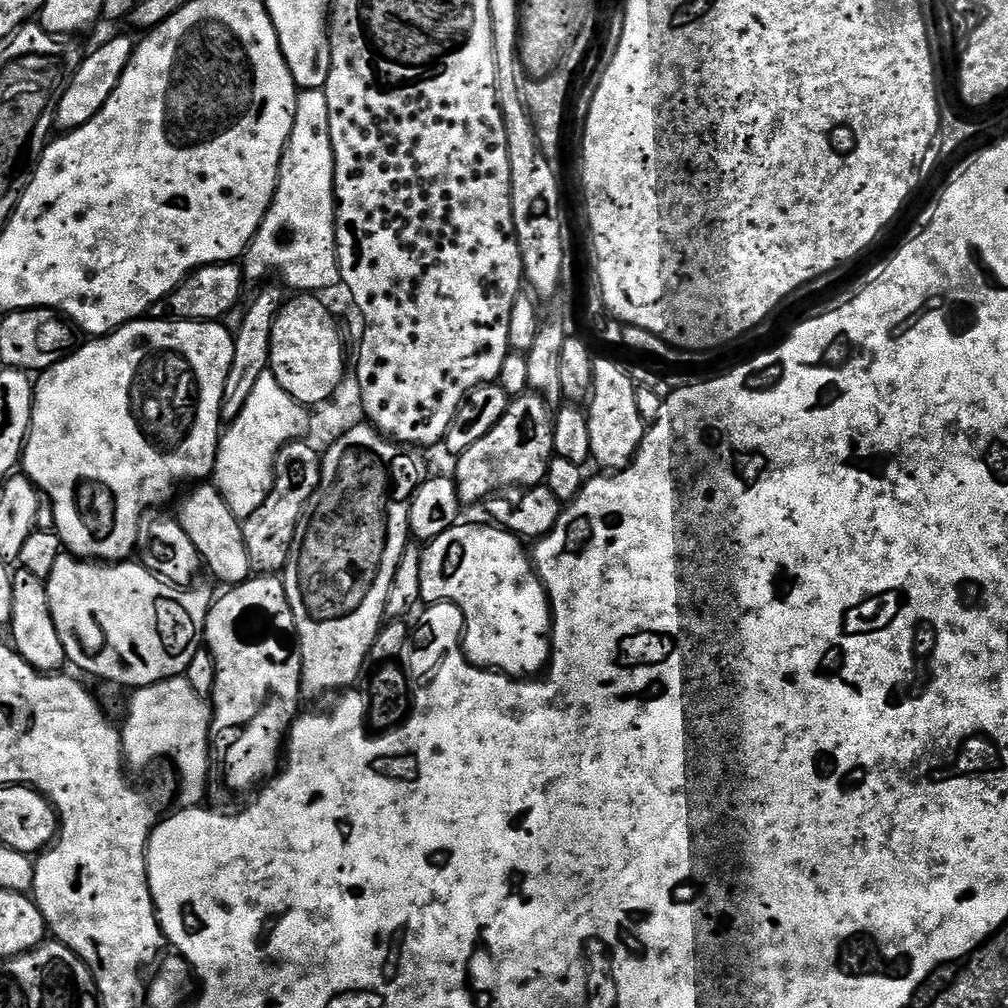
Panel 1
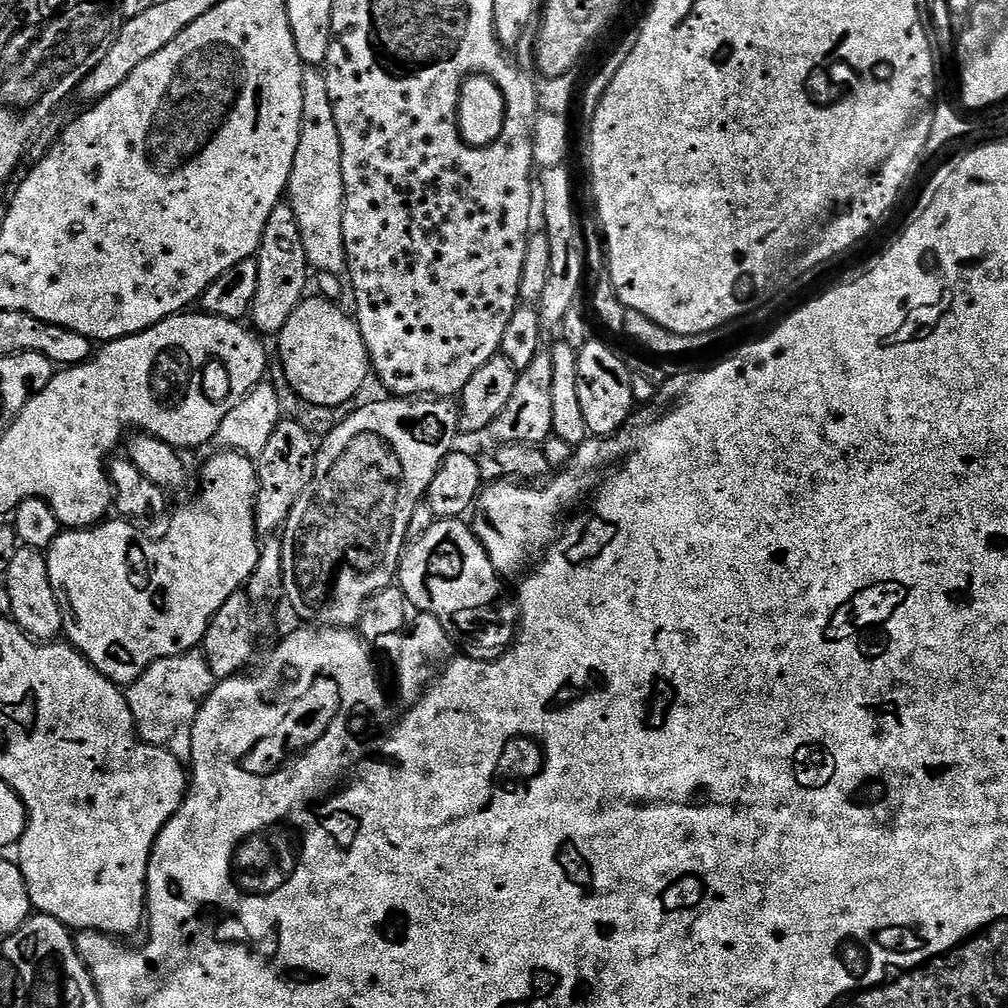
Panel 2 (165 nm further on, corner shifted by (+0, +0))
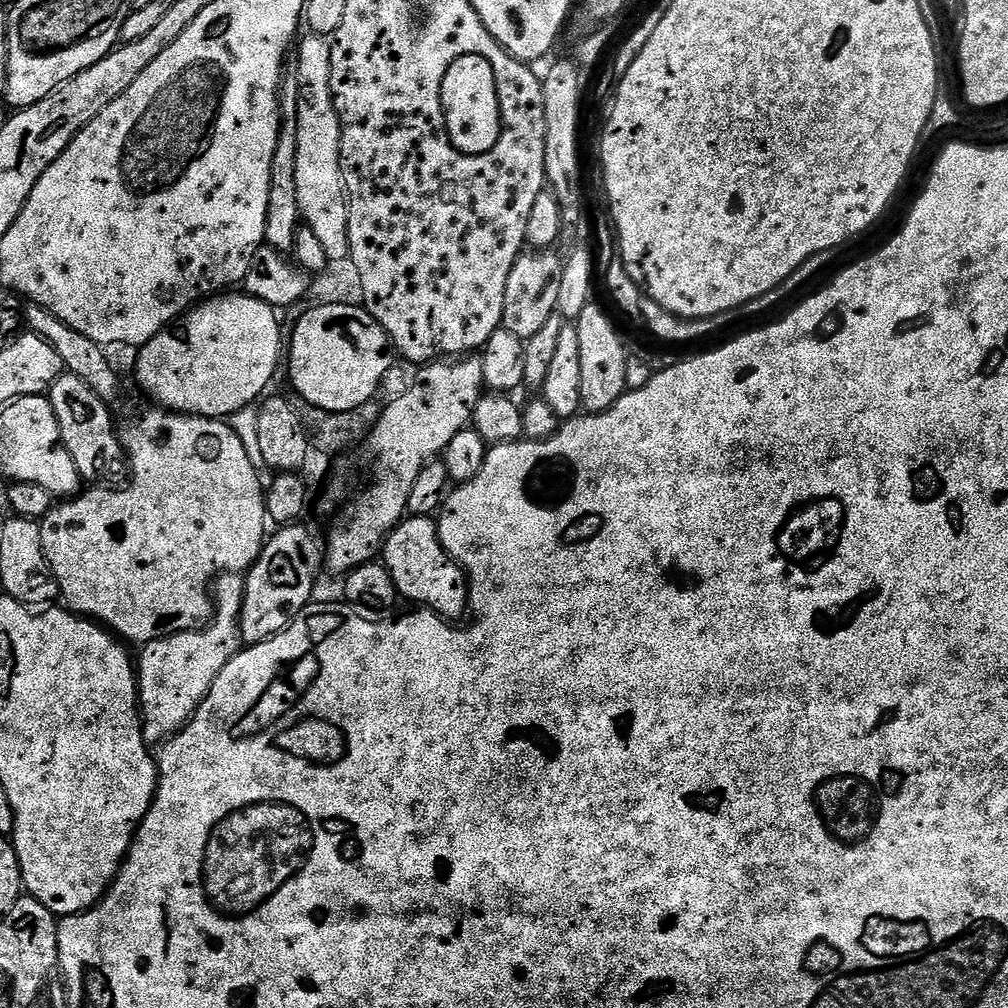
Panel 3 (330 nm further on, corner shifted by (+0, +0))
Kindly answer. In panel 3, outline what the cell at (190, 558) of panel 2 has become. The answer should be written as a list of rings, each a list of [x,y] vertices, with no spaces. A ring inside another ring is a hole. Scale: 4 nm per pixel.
[[[152,406],[149,412],[142,413],[133,424],[119,429],[118,435],[124,445],[124,451],[130,454],[130,479],[127,483],[123,486],[92,486],[100,488],[92,488],[89,492],[81,491],[57,503],[46,513],[43,520],[39,521],[42,550],[60,587],[63,603],[77,616],[86,616],[99,622],[115,633],[121,641],[129,645],[136,644],[135,646],[143,646],[179,632],[194,632],[203,628],[214,615],[214,596],[210,589],[216,577],[224,575],[225,572],[247,573],[253,562],[260,557],[266,543],[266,533],[270,528],[268,508],[264,504],[266,488],[262,480],[260,484],[261,473],[250,462],[250,454],[246,454],[246,446],[242,446],[242,438],[234,434],[231,423],[211,416],[176,414],[171,417],[172,422],[182,428],[182,431],[164,432],[159,438],[143,438],[148,423],[151,420],[160,420],[163,416],[166,416],[165,409]]]

